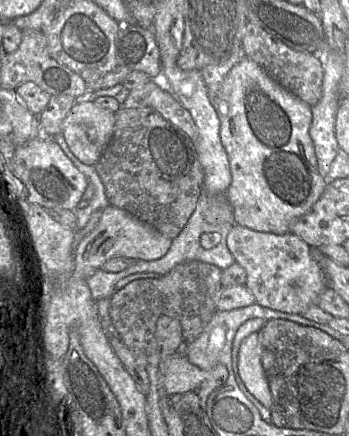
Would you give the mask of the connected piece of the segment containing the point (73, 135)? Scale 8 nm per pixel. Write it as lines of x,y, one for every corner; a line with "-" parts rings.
76,101
61,124
70,151
81,162
95,165
112,139
115,113
95,102

